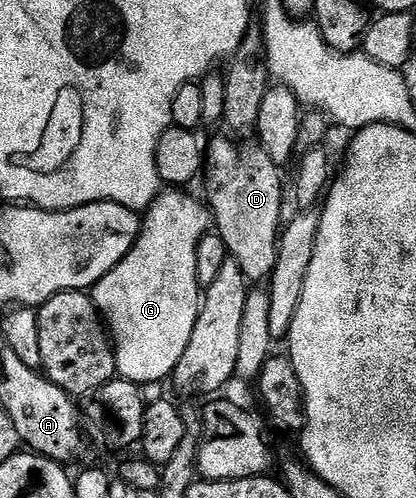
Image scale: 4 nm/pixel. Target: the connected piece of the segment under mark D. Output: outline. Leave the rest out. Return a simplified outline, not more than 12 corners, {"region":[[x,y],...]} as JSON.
{"region":[[232,137],[203,154],[204,201],[249,284],[273,277],[281,174]]}

